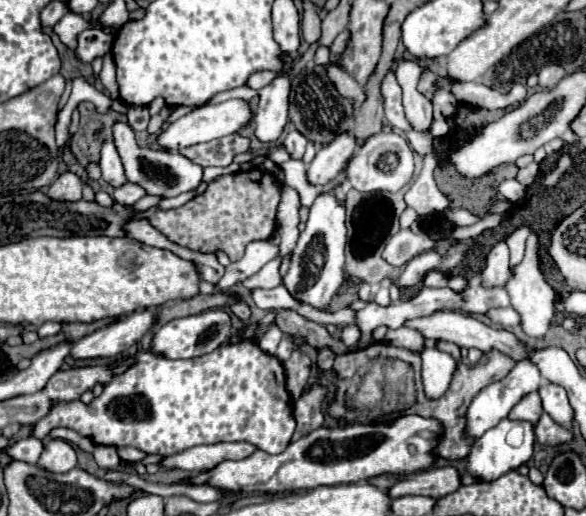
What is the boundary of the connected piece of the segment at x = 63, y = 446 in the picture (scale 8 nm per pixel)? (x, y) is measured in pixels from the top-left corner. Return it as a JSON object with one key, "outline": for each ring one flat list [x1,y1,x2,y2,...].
{"outline":[[60,439,48,441,40,459,38,459,38,467,52,471,52,473,68,473,76,465,78,465,78,461,76,461,74,447]]}

